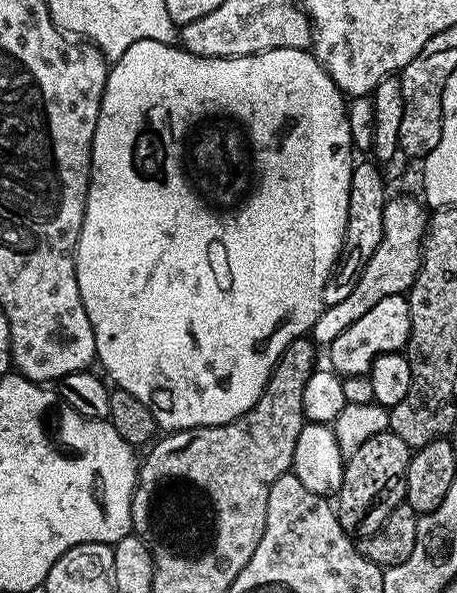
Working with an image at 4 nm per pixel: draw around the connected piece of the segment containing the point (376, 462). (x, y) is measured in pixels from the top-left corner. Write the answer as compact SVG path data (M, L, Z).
M380 431L375 437L363 441L355 453L348 456L341 488L335 493L335 510L339 525L354 537L364 537L375 533L387 513L405 502L407 489L407 469L411 449L393 431Z

